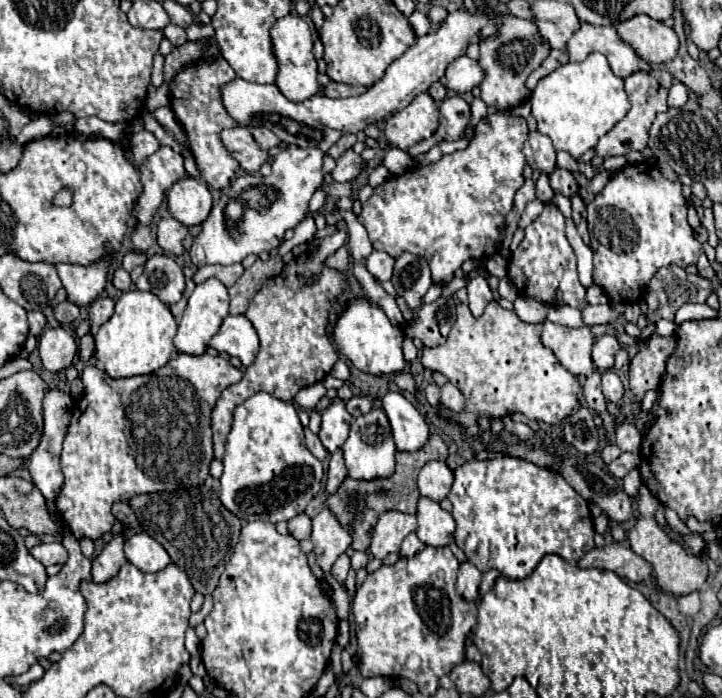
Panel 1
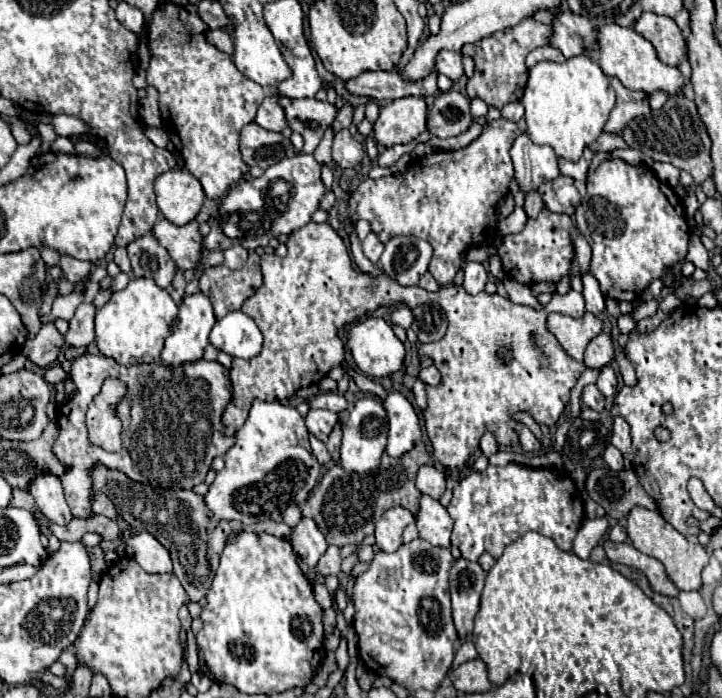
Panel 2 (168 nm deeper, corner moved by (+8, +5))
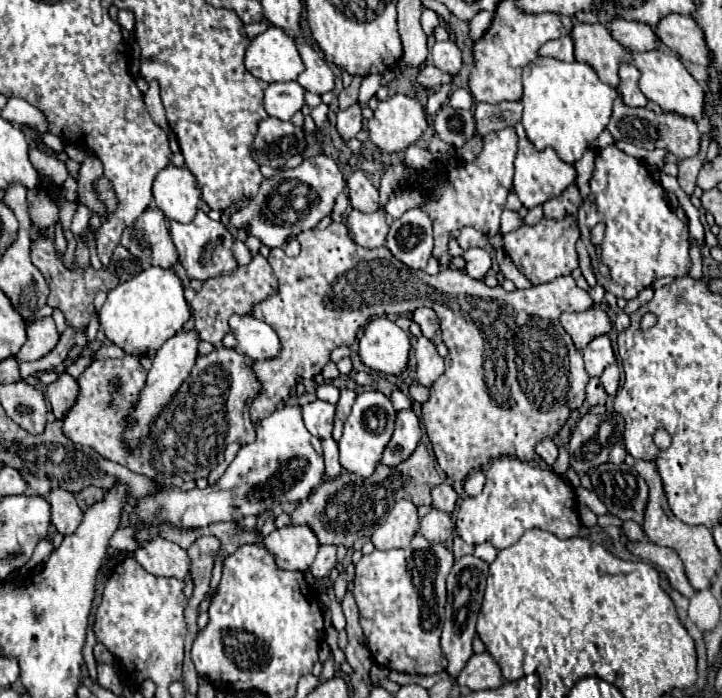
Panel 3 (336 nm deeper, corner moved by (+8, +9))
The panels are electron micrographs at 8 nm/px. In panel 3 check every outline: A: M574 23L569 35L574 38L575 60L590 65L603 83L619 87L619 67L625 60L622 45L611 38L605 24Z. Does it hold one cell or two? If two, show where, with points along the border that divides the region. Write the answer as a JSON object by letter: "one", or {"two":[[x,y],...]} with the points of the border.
{"A":"one"}

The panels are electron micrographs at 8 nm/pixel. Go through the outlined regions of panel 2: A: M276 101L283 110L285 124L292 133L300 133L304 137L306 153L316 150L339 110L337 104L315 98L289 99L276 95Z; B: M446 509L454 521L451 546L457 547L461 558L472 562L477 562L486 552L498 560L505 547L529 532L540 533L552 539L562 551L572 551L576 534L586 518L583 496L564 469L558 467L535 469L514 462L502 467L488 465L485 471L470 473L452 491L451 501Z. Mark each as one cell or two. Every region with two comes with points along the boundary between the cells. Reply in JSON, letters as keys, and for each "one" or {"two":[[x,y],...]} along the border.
{"A":"one","B":"one"}

